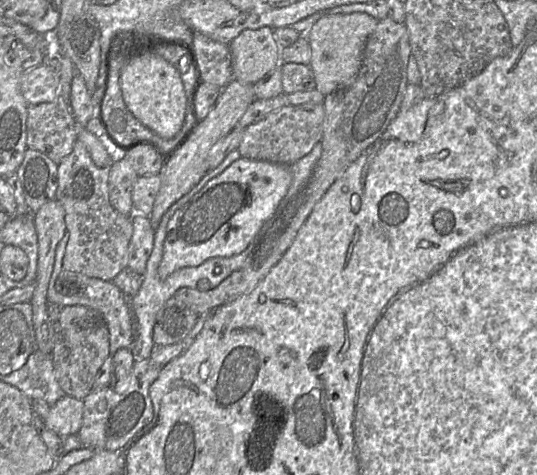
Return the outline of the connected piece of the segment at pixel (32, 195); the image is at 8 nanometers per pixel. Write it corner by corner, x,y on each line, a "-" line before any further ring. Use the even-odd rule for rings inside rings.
27,148
16,170
25,202
34,213
45,203
56,199
58,165
45,154

